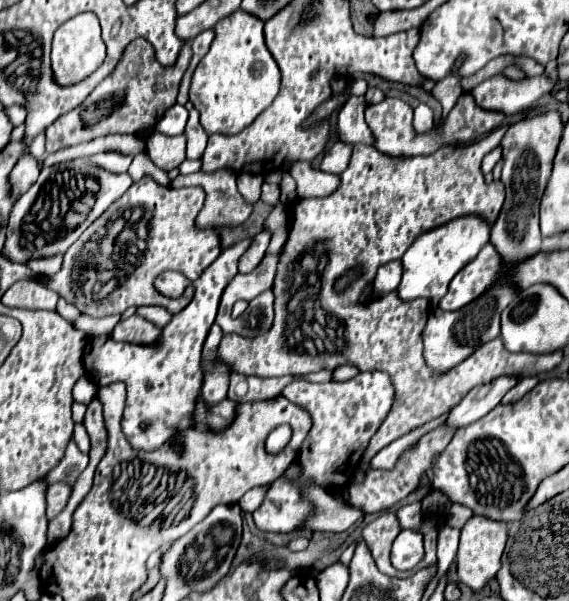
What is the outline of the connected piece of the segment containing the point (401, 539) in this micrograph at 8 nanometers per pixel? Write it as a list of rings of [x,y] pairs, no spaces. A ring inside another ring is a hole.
[[[403,529],[395,537],[391,553],[395,553],[397,567],[415,567],[423,557],[423,535],[413,529]]]

